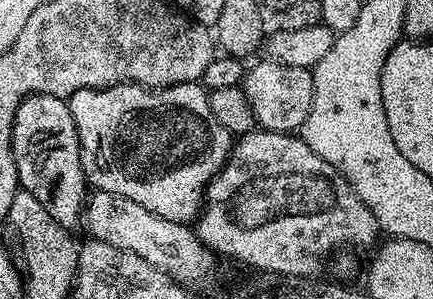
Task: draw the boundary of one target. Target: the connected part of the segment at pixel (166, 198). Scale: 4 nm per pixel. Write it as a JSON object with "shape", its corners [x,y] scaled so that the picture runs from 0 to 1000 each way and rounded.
{"shape":[[[469,278],[390,281],[386,294],[367,301],[337,294],[330,281],[256,281],[249,294],[192,294],[189,301],[180,301],[166,321],[155,324],[155,341],[162,355],[162,381],[171,381],[171,408],[180,435],[194,595],[215,632],[236,642],[261,642],[275,656],[300,662],[300,676],[319,676],[319,689],[337,689],[337,702],[346,702],[346,716],[365,716],[374,729],[400,736],[413,749],[434,749],[455,732],[471,676],[471,645],[480,612],[485,612],[490,599],[506,582],[508,565],[515,562],[540,478],[538,445],[527,441],[508,418],[503,395],[494,395],[485,381],[480,308]]]}

